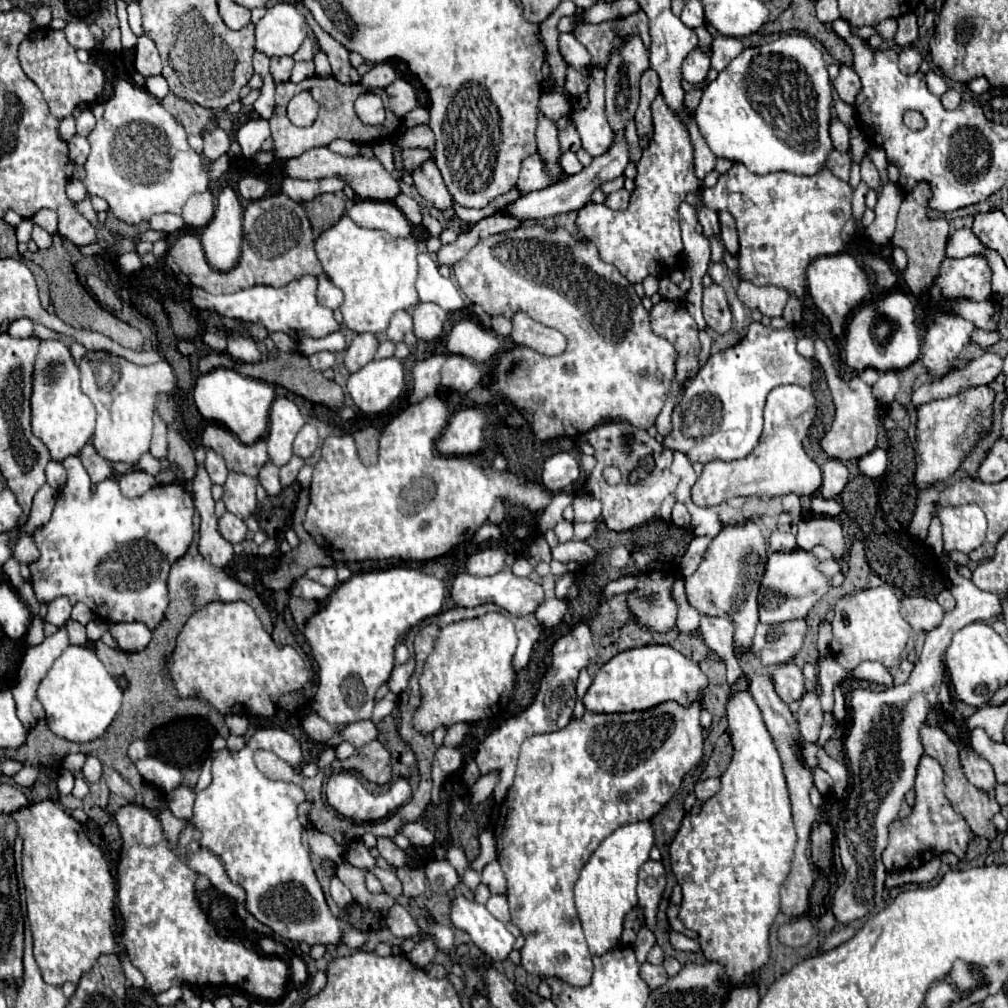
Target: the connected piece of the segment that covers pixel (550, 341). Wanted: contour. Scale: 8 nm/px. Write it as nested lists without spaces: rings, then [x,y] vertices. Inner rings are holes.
[[[516,311],[512,315],[512,325],[512,341],[516,345],[526,345],[542,355],[558,355],[566,349],[566,339],[560,331],[530,319],[524,311]]]

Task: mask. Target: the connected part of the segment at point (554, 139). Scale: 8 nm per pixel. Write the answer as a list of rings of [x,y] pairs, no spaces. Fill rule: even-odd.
[[[538,113],[538,125],[536,125],[536,143],[538,143],[538,155],[546,159],[546,163],[558,163],[558,171],[564,173],[560,165],[562,151],[558,151],[558,129],[552,119],[546,119],[546,115]]]

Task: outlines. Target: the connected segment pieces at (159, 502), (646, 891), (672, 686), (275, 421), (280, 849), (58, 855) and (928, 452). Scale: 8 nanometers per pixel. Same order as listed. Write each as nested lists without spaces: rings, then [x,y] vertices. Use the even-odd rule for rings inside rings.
[[[78,455],[64,459],[64,467],[68,471],[68,481],[60,489],[52,519],[36,529],[36,535],[46,539],[48,543],[58,543],[58,551],[70,569],[78,569],[80,573],[80,599],[70,599],[72,603],[86,603],[94,615],[98,615],[106,623],[118,621],[140,621],[154,629],[162,619],[168,607],[168,589],[166,579],[170,565],[180,559],[194,537],[192,519],[196,515],[190,493],[176,483],[156,485],[148,493],[128,499],[120,493],[116,479],[104,479],[92,491],[92,481],[88,471],[84,469]]]
[[[646,861],[638,873],[638,905],[644,911],[646,927],[654,931],[656,911],[666,885],[666,871],[660,861]]]
[[[648,645],[630,649],[612,657],[594,677],[582,703],[592,713],[628,713],[654,707],[664,701],[678,701],[680,705],[692,703],[706,687],[708,679],[702,669],[670,645]]]
[[[276,397],[270,415],[268,415],[268,435],[266,435],[266,445],[268,445],[268,455],[270,461],[278,467],[290,461],[292,457],[292,443],[296,433],[302,429],[306,423],[298,407],[286,399],[286,397]]]
[[[258,729],[238,753],[228,753],[226,749],[214,753],[212,783],[196,795],[194,817],[188,823],[202,831],[200,847],[218,855],[228,877],[246,889],[246,909],[260,923],[290,941],[340,945],[342,923],[330,913],[314,875],[310,853],[302,845],[302,825],[296,809],[306,795],[294,783],[264,777],[254,763],[258,749],[276,753],[294,769],[304,761],[302,747],[290,733]]]
[[[56,802],[34,803],[16,811],[14,817],[24,839],[22,879],[28,895],[34,957],[46,983],[78,983],[100,955],[114,953],[130,985],[146,987],[142,973],[130,963],[125,947],[116,943],[112,933],[116,885],[102,849],[86,837],[82,825]]]
[[[982,385],[916,407],[918,465],[914,473],[914,485],[918,491],[934,489],[936,483],[950,479],[960,469],[964,457],[970,455],[970,451],[976,447],[976,443],[988,435],[992,427],[994,397],[996,391],[990,385]]]

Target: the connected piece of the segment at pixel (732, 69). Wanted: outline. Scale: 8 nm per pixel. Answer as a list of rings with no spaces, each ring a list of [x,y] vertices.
[[[782,35],[760,47],[746,47],[714,81],[708,81],[694,111],[704,141],[716,157],[744,163],[756,175],[788,171],[794,175],[814,175],[826,167],[832,141],[828,135],[832,119],[832,85],[822,53],[806,35]]]

